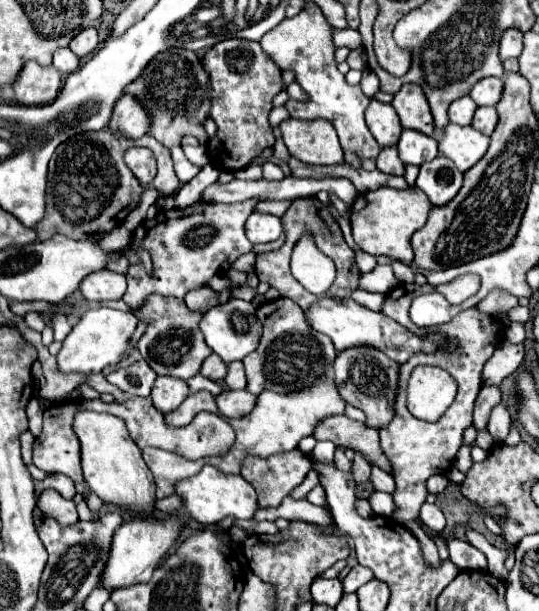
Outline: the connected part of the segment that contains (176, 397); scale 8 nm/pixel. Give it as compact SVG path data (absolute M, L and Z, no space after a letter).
M157 377L153 391L151 391L153 405L163 415L177 409L187 399L187 395L189 395L187 383L183 379L177 379L177 377Z

